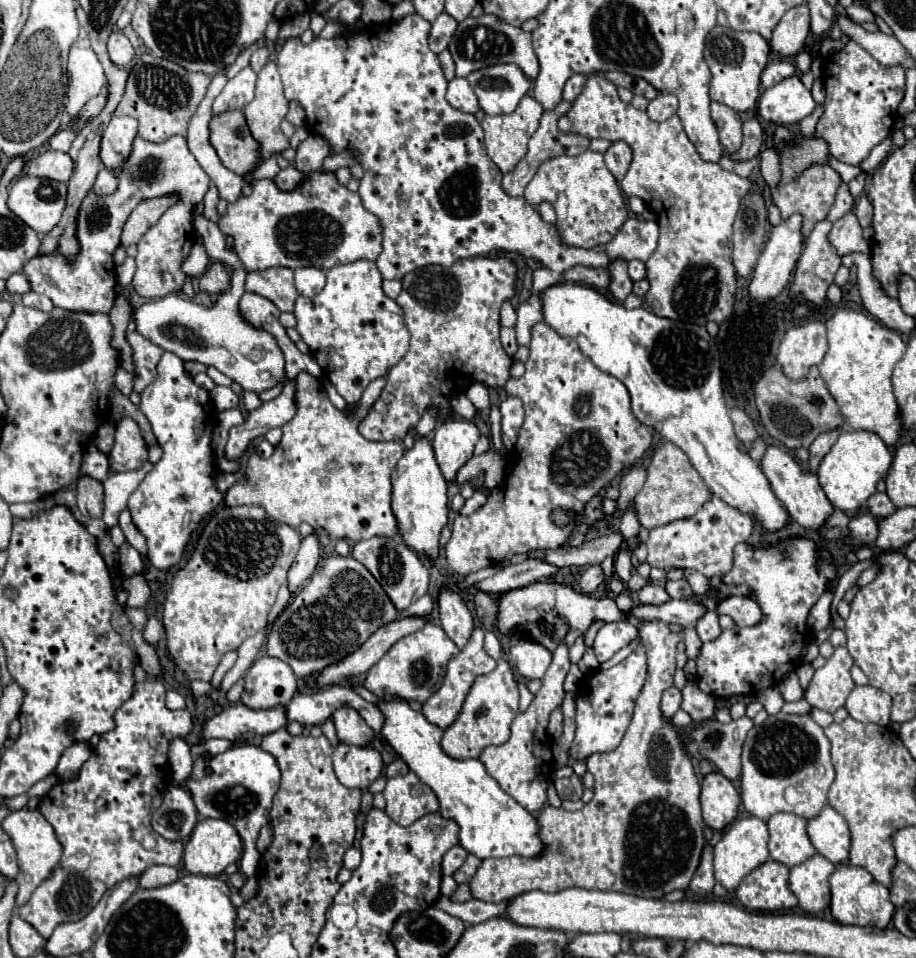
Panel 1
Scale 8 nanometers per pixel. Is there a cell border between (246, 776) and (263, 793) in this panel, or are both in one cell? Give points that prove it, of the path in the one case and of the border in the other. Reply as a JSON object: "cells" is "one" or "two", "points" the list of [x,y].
{"cells":"one","points":[[258,781]]}

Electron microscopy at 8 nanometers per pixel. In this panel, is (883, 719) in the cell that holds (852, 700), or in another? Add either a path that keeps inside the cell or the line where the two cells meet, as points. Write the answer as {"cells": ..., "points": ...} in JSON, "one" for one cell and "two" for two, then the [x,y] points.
{"cells":"one","points":[[860,694],[881,701]]}

